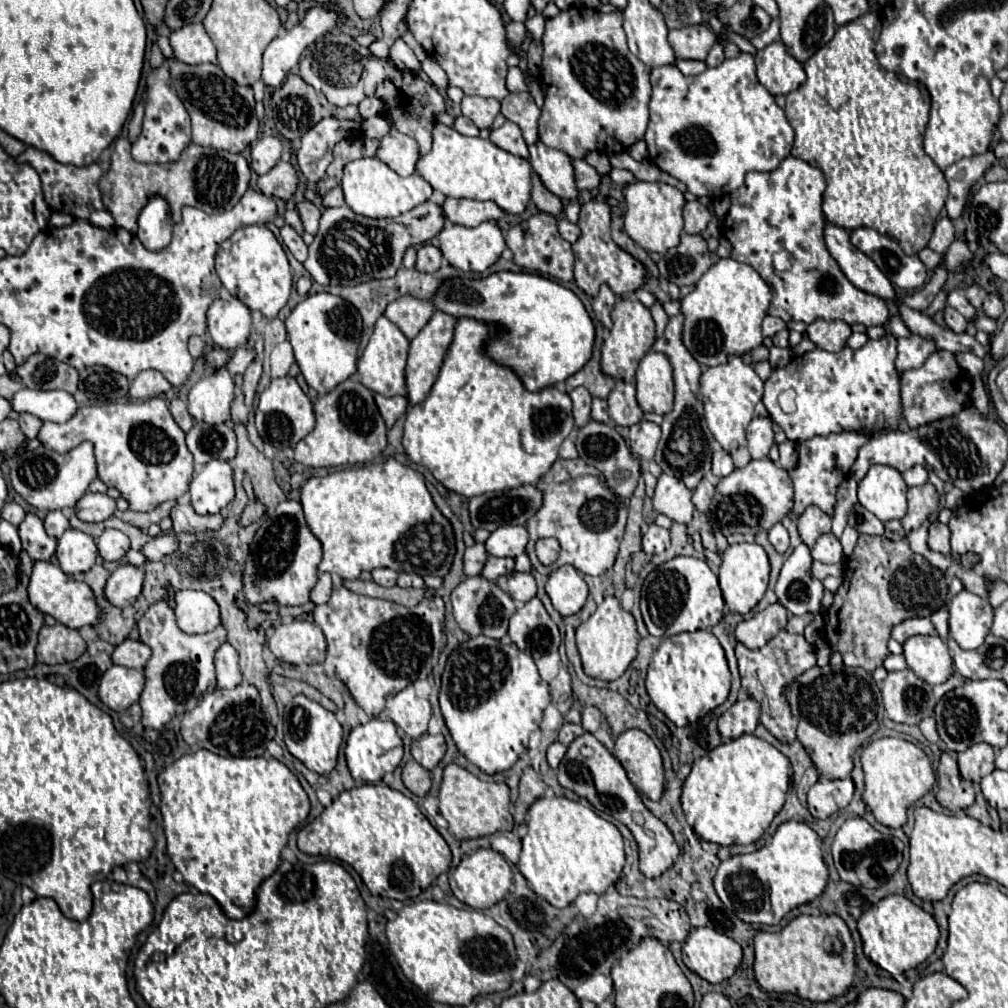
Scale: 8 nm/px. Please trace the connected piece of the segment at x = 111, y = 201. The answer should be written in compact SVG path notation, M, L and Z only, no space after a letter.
M124 136L116 140L110 158L110 172L100 180L106 210L112 214L116 226L128 230L130 234L136 232L136 218L140 216L144 202L148 202L148 198L156 194L168 202L174 222L180 222L184 206L200 208L208 214L232 210L232 206L236 206L236 202L242 198L250 182L250 168L242 154L188 144L182 150L180 158L174 162L140 164L132 160L130 146L130 140Z

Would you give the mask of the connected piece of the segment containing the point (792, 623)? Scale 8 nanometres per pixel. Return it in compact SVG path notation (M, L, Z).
M810 614L790 616L790 620L788 620L788 624L786 624L786 630L788 630L790 634L802 634L808 622L810 622Z

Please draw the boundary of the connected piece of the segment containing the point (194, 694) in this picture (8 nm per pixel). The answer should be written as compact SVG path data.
M158 600L148 608L148 612L138 620L140 640L152 650L152 656L144 668L146 688L140 696L142 724L146 728L162 728L172 716L184 714L198 706L200 698L212 688L216 688L214 674L214 654L226 642L226 630L220 624L216 630L206 634L186 634L178 628L174 610L168 600Z

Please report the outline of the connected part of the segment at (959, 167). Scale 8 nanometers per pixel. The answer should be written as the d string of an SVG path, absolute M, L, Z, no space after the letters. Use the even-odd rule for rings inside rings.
M992 152L982 156L972 156L969 159L954 162L948 170L944 170L944 176L950 186L950 196L946 200L948 218L958 218L966 206L966 200L972 192L972 188L980 182L986 168L990 168L994 162Z

